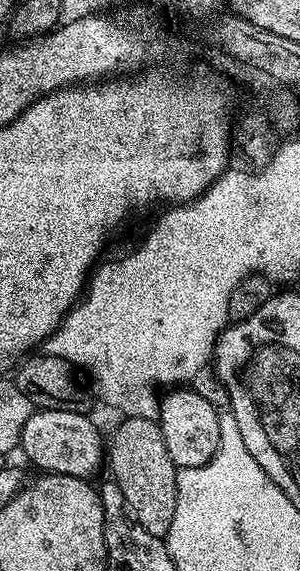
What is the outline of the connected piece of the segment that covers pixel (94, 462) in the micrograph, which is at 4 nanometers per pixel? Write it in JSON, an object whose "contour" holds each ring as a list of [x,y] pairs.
{"contour":[[[35,409],[28,424],[24,424],[20,450],[32,465],[39,466],[39,471],[93,479],[93,474],[104,466],[104,434],[102,438],[90,417],[89,413]]]}

